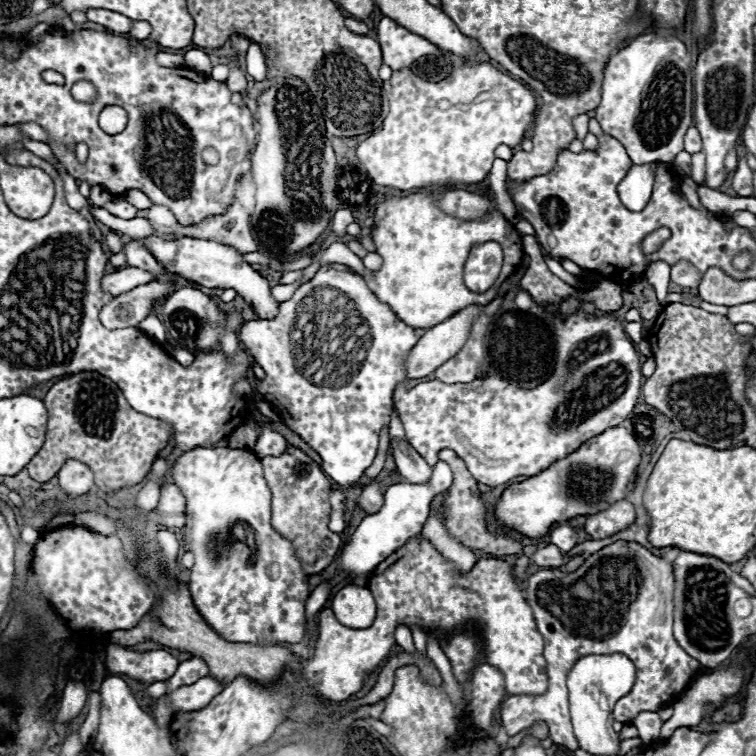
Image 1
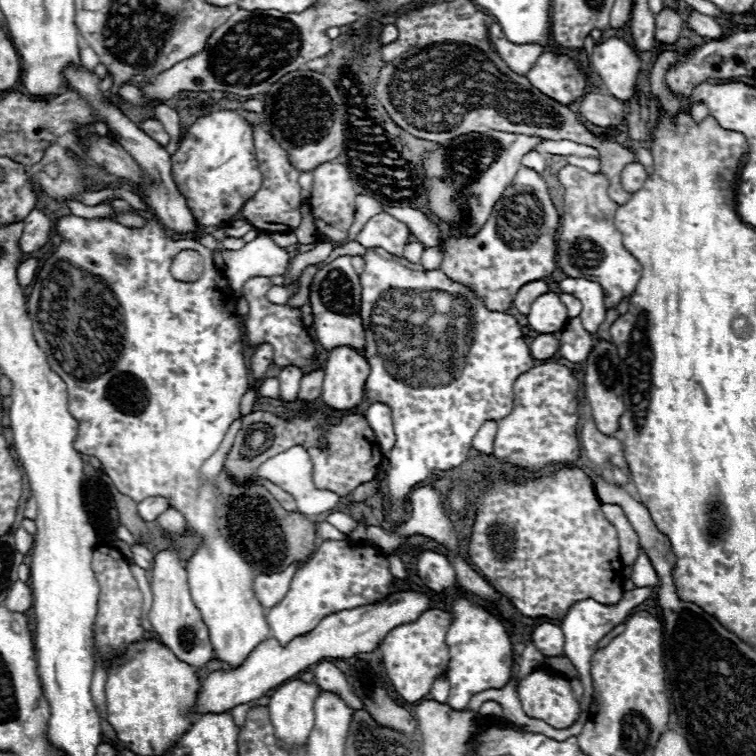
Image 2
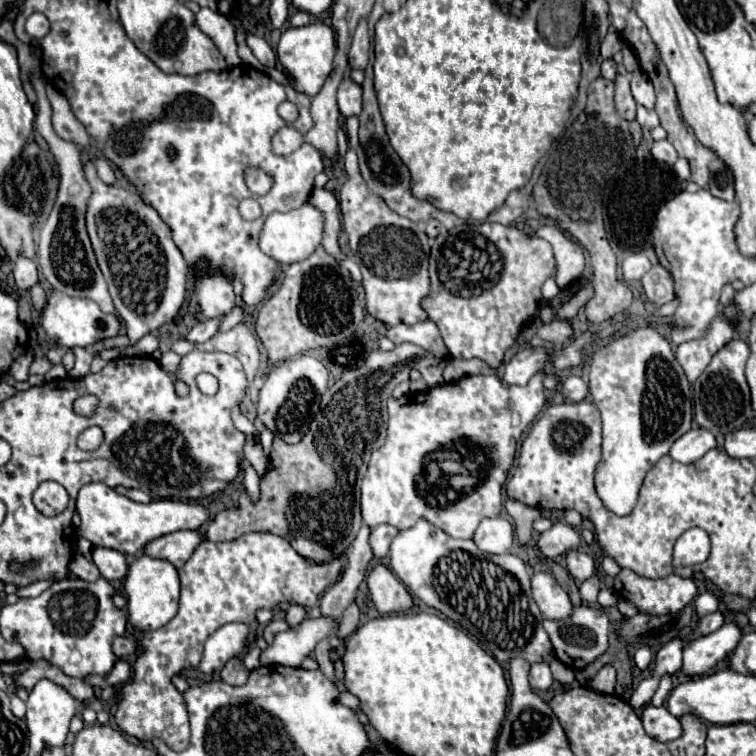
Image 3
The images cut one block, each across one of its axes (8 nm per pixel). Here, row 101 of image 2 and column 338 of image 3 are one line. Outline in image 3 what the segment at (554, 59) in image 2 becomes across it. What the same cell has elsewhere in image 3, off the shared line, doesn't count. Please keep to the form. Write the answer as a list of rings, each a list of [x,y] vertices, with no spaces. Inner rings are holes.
[[[248,532],[232,542],[210,542],[204,540],[192,558],[178,570],[182,576],[182,604],[178,614],[158,630],[146,630],[140,638],[140,652],[132,664],[130,680],[118,692],[118,710],[114,714],[116,724],[122,732],[138,738],[140,742],[150,742],[152,738],[162,738],[170,748],[184,750],[190,740],[188,728],[188,710],[184,706],[184,696],[172,684],[172,676],[180,674],[186,668],[198,668],[204,642],[210,634],[214,634],[220,626],[228,622],[246,622],[252,624],[256,620],[256,612],[262,608],[274,608],[278,602],[292,602],[300,606],[316,606],[320,594],[328,586],[332,586],[348,564],[348,554],[340,558],[332,558],[332,562],[312,562],[300,556],[288,540],[268,534],[268,532]]]

